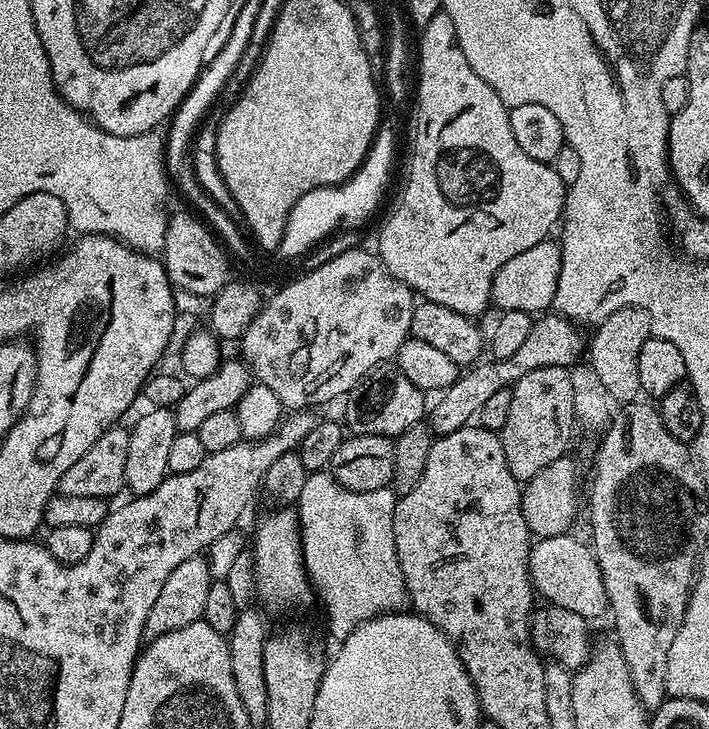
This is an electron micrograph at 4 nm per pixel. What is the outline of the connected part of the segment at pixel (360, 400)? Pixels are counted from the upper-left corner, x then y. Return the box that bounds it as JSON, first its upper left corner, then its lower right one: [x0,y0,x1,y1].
[343,366,426,436]

